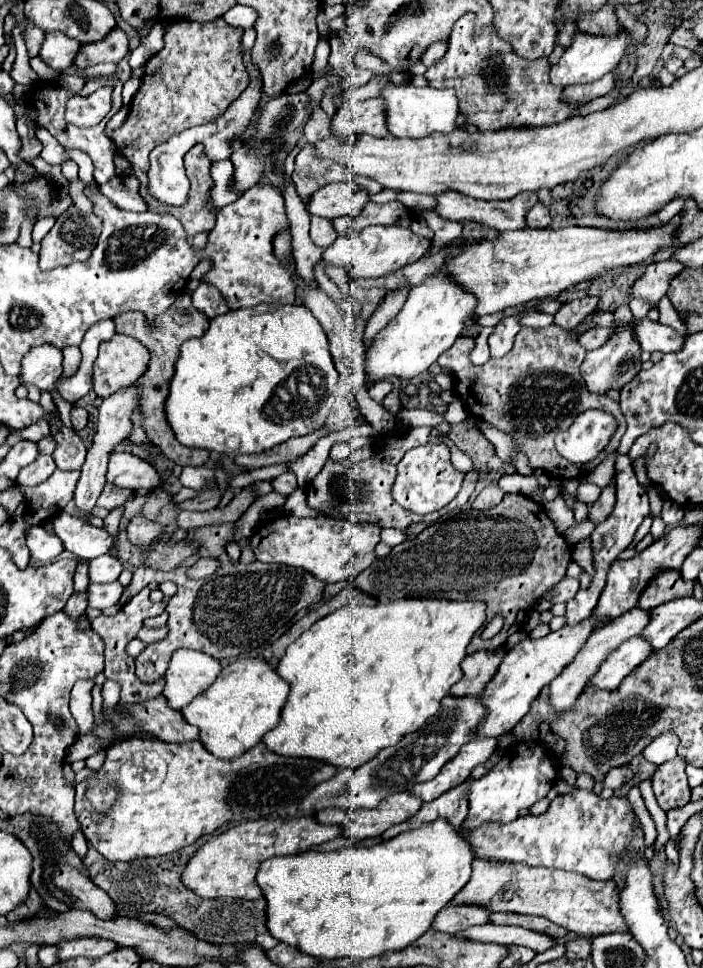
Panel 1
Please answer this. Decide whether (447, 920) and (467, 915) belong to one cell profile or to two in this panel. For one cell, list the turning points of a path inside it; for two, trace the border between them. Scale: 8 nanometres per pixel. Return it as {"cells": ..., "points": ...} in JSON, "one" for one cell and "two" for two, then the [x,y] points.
{"cells":"one","points":[[457,918]]}

